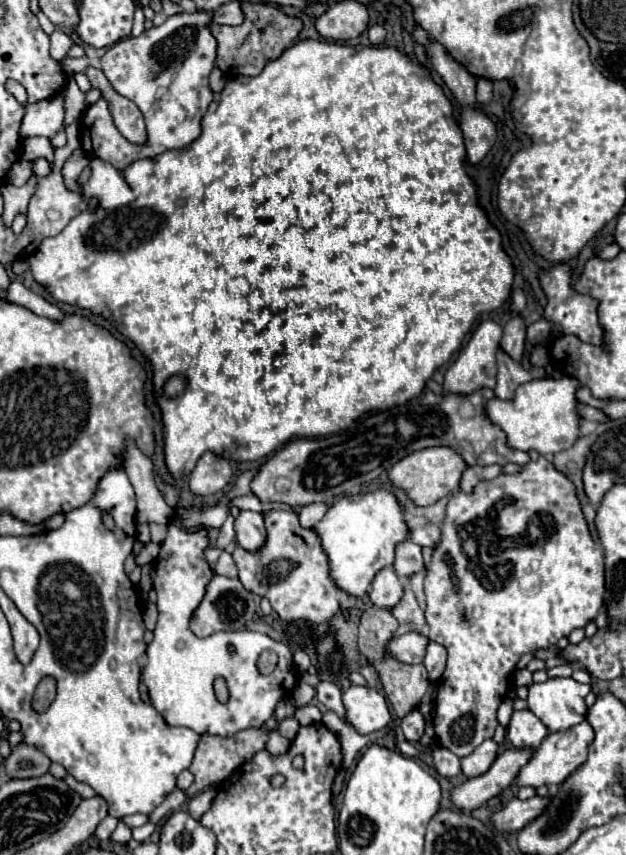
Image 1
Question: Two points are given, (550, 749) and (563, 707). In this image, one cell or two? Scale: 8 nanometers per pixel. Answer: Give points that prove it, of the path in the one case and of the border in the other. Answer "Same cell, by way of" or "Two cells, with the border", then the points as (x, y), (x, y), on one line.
Two cells, with the border (549, 732), (562, 732), (586, 720)

